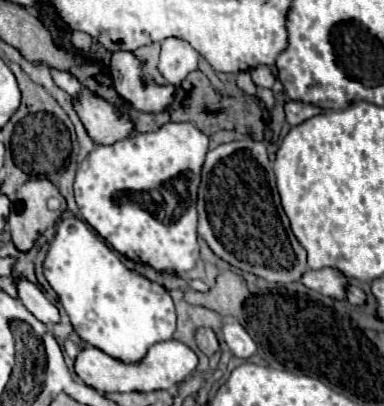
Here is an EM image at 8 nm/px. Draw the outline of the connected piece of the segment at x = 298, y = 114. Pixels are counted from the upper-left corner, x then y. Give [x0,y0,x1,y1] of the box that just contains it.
[285,100,325,126]

